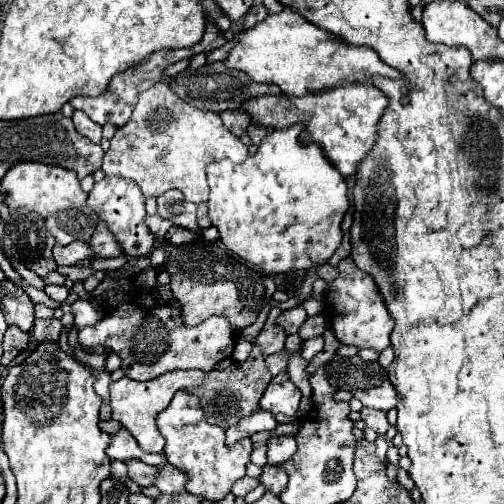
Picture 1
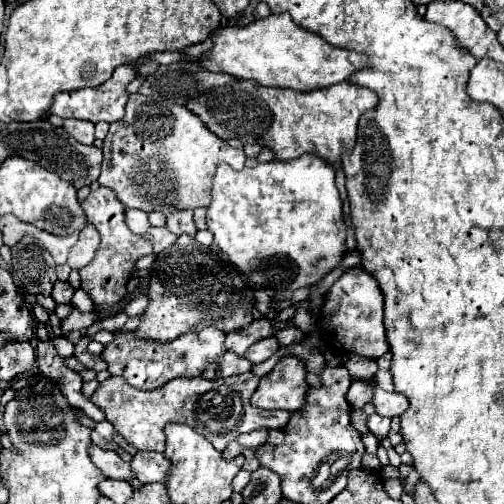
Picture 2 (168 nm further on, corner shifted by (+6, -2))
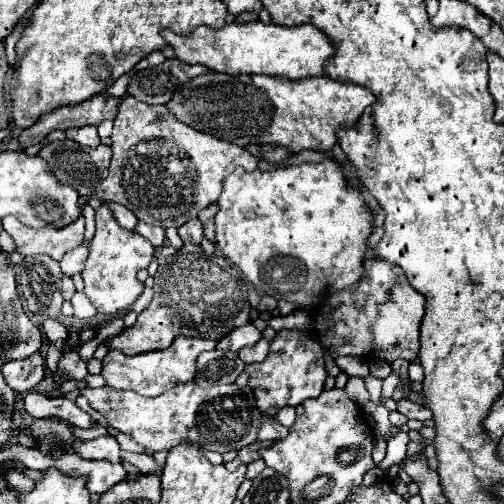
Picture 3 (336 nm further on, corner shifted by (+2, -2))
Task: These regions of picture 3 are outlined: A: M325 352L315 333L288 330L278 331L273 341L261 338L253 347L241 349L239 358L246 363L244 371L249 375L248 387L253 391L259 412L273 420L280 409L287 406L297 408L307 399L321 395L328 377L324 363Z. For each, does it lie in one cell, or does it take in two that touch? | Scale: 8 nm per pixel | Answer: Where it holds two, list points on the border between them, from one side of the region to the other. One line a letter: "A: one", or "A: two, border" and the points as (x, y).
A: two, border (270, 342), (269, 351), (263, 359), (246, 365)

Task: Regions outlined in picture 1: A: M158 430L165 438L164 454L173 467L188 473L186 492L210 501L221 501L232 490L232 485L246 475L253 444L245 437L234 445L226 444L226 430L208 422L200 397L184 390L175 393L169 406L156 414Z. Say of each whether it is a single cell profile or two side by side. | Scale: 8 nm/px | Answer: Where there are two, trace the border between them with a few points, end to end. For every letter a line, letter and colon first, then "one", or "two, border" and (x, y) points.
A: one

